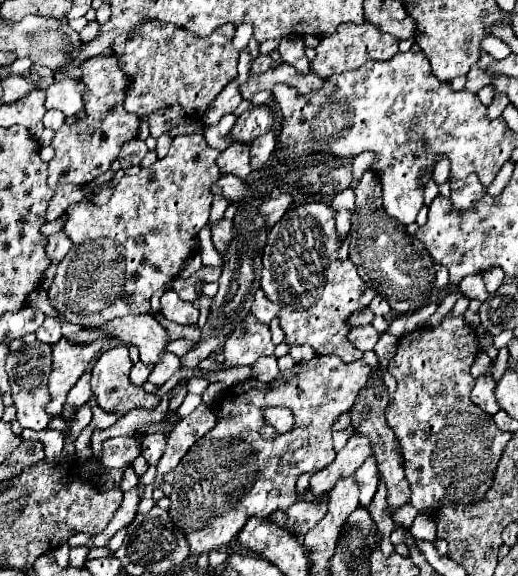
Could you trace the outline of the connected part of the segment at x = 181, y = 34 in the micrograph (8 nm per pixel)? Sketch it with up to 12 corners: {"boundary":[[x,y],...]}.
{"boundary":[[151,20],[113,52],[147,120],[199,120],[237,74],[235,26],[195,38]]}

